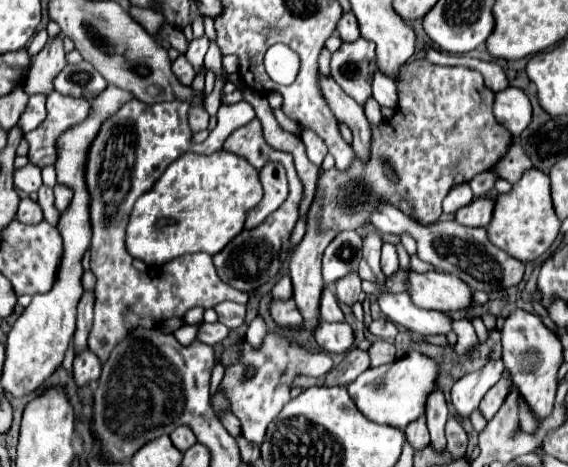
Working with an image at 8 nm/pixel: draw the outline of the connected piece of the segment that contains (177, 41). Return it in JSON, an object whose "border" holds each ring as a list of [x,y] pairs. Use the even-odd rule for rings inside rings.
{"border":[[[163,25],[163,29],[161,29],[161,33],[159,33],[163,39],[167,39],[169,43],[171,43],[171,47],[173,49],[177,49],[181,55],[187,51],[187,47],[189,47],[189,43],[187,43],[187,39],[185,39],[185,35],[179,31],[179,29],[175,29],[175,27],[171,27],[171,25]]]}

